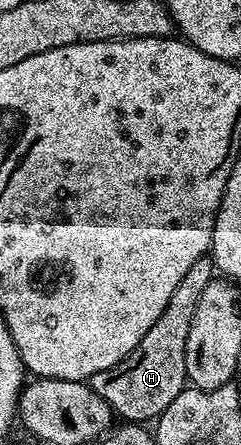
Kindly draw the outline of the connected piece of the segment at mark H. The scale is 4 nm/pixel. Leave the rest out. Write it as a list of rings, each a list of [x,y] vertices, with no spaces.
[[[206,257],[195,261],[183,281],[179,281],[175,293],[171,293],[171,301],[167,301],[167,309],[159,313],[159,321],[147,329],[147,334],[119,365],[107,369],[103,373],[95,373],[88,380],[89,387],[111,405],[114,416],[129,425],[145,425],[156,421],[171,401],[187,387],[185,377],[185,354],[187,353],[187,333],[191,333],[191,321],[195,317],[195,308],[199,306],[199,297],[203,297],[203,289],[215,277],[212,258]]]

